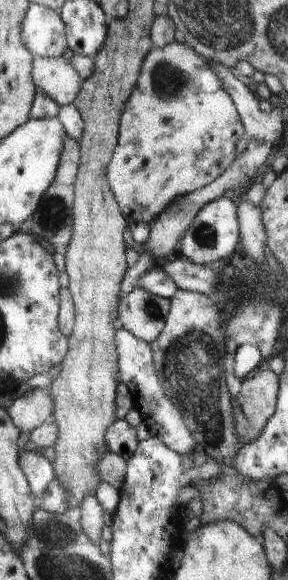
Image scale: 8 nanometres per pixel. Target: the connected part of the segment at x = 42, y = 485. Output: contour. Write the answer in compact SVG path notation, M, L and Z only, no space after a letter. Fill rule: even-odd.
M38 449L22 453L22 467L27 473L34 496L39 500L47 495L52 483L57 479L55 466Z

